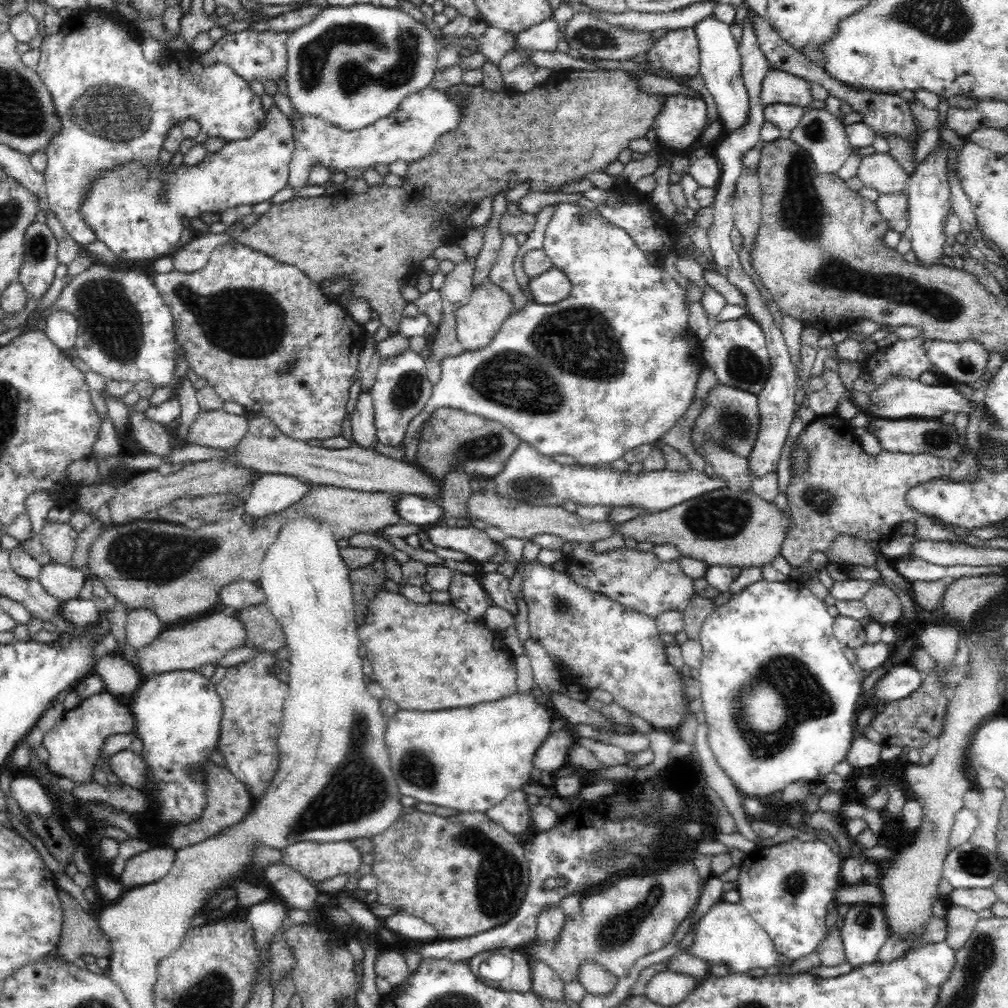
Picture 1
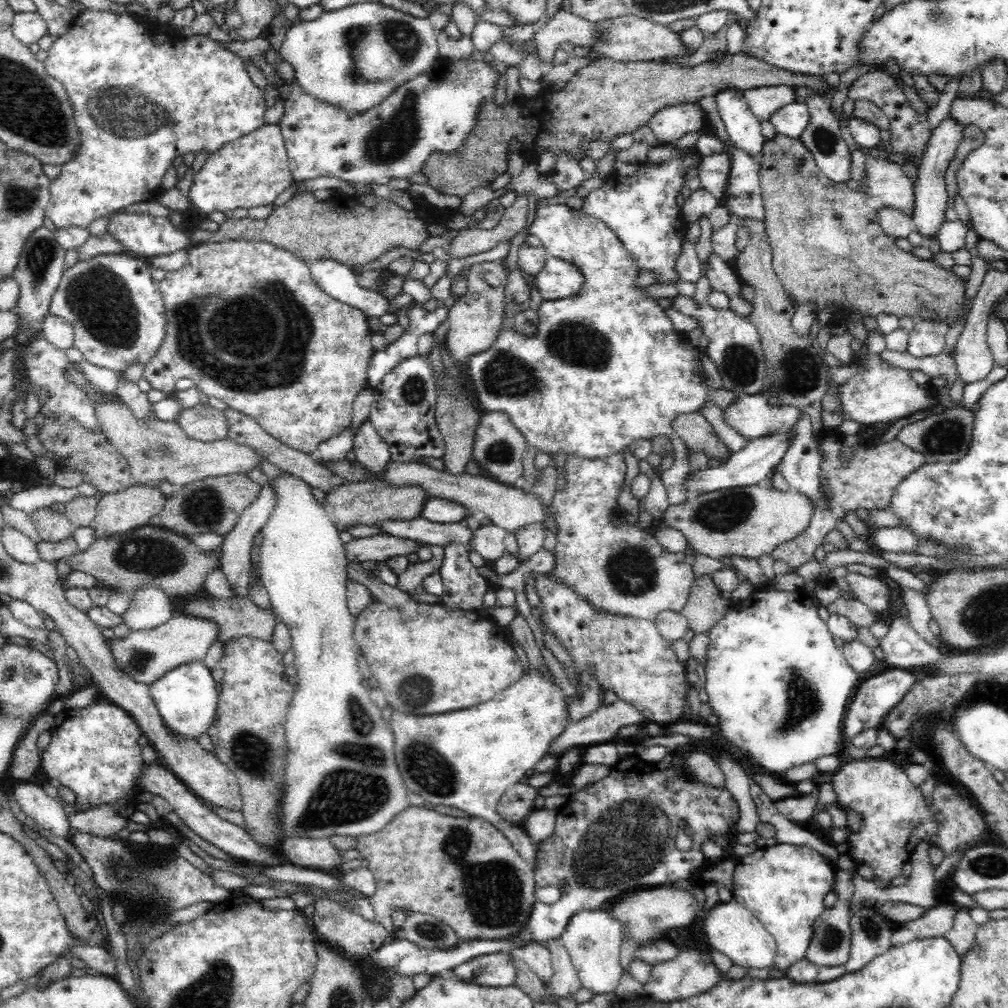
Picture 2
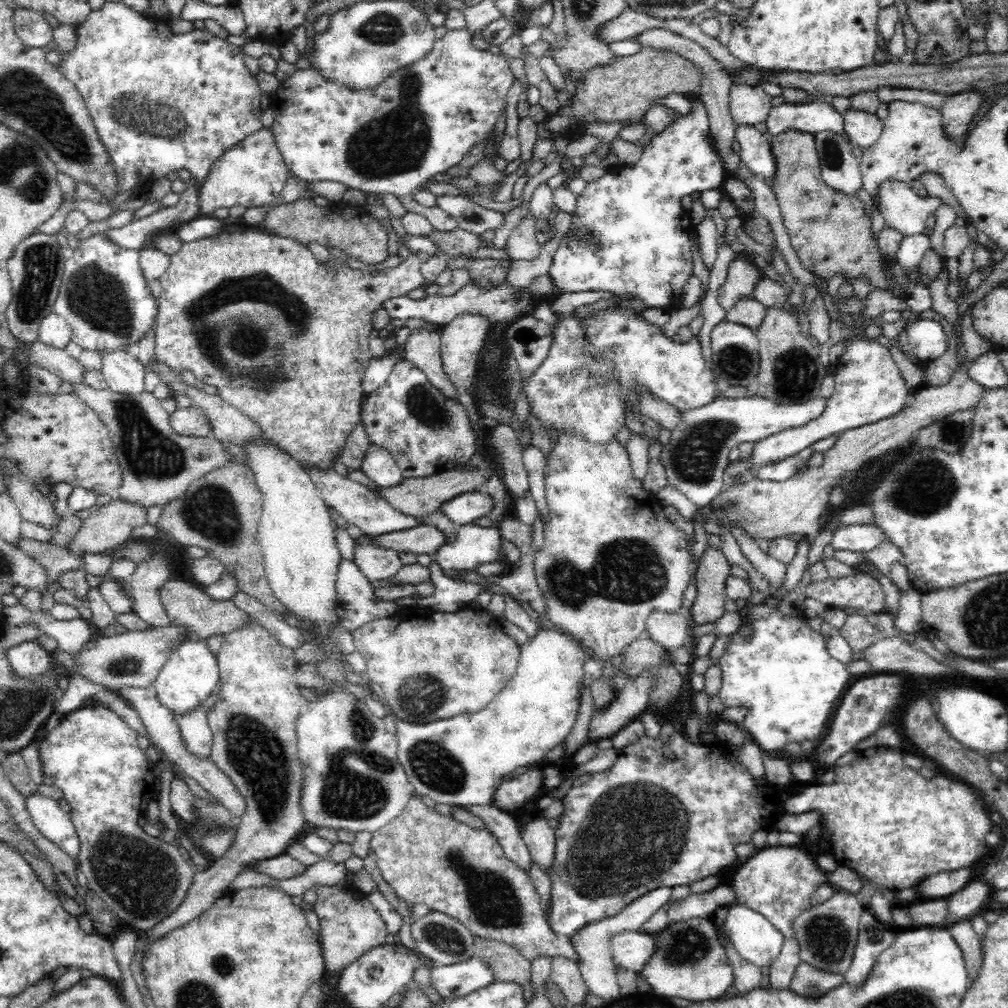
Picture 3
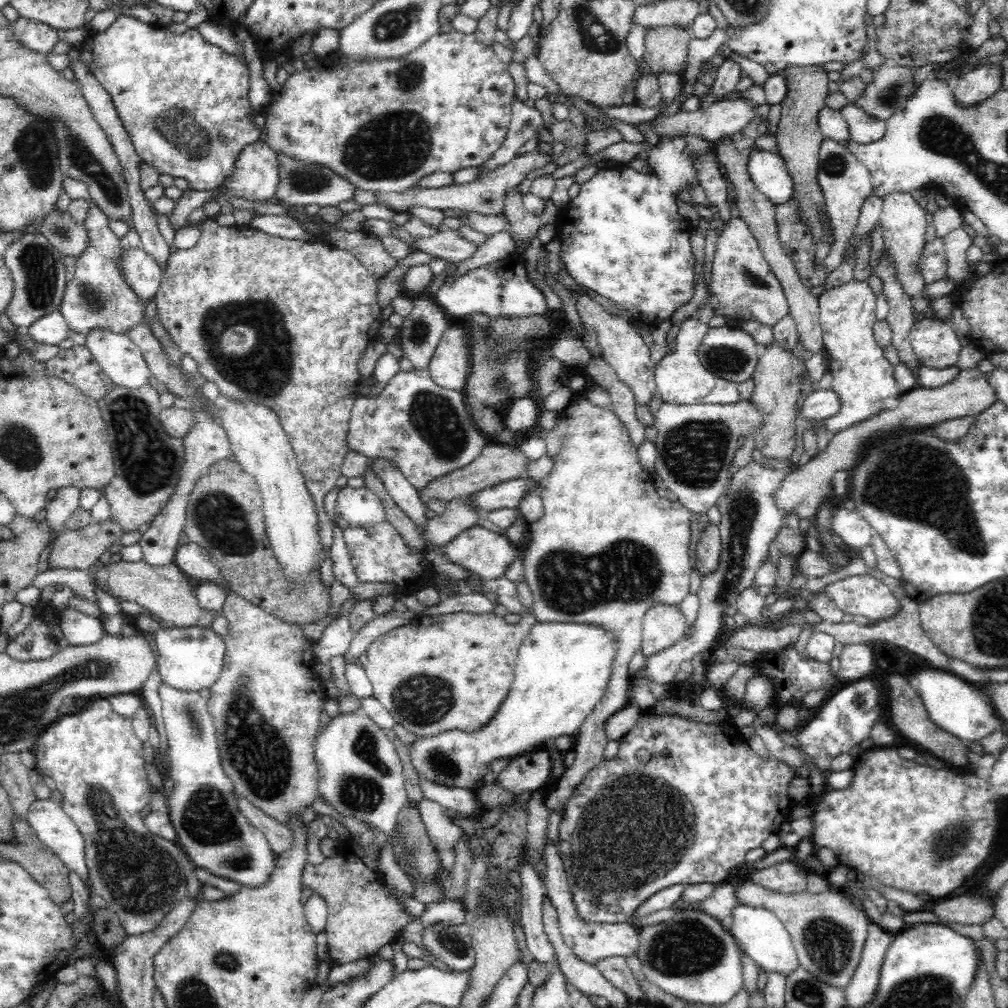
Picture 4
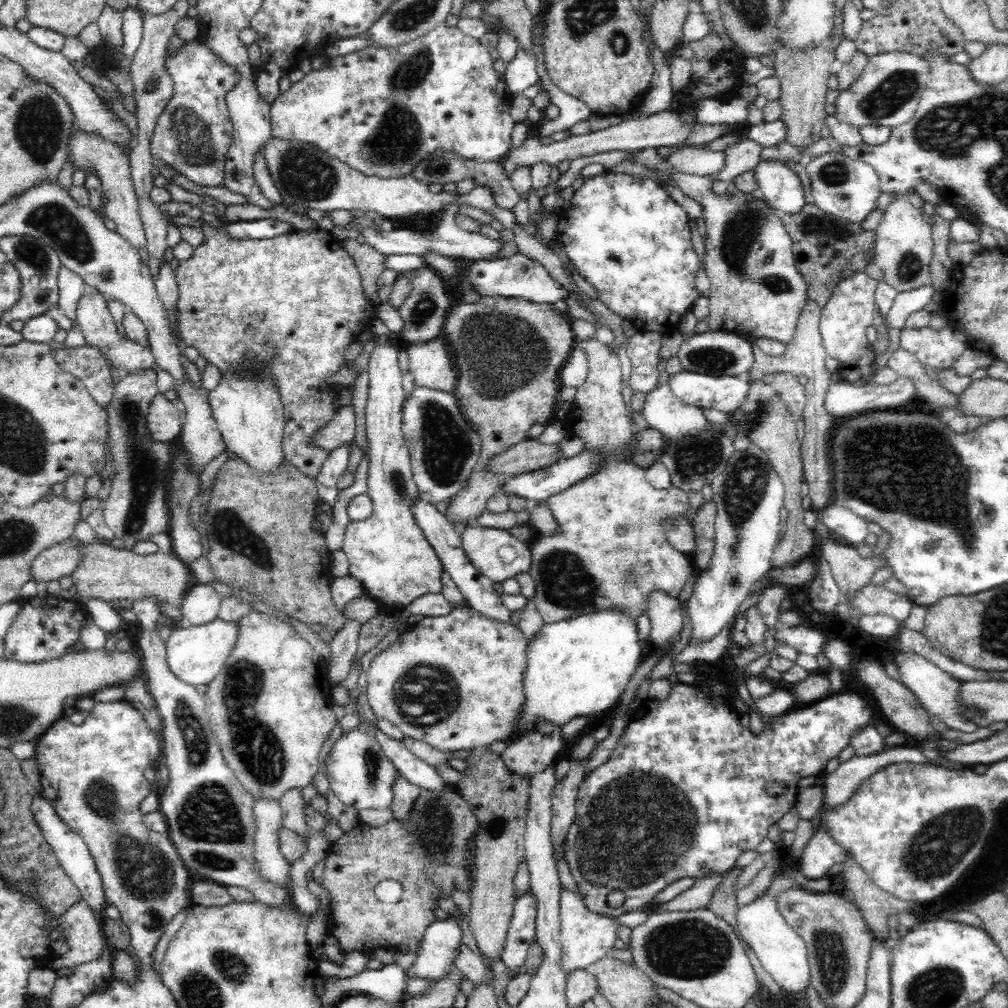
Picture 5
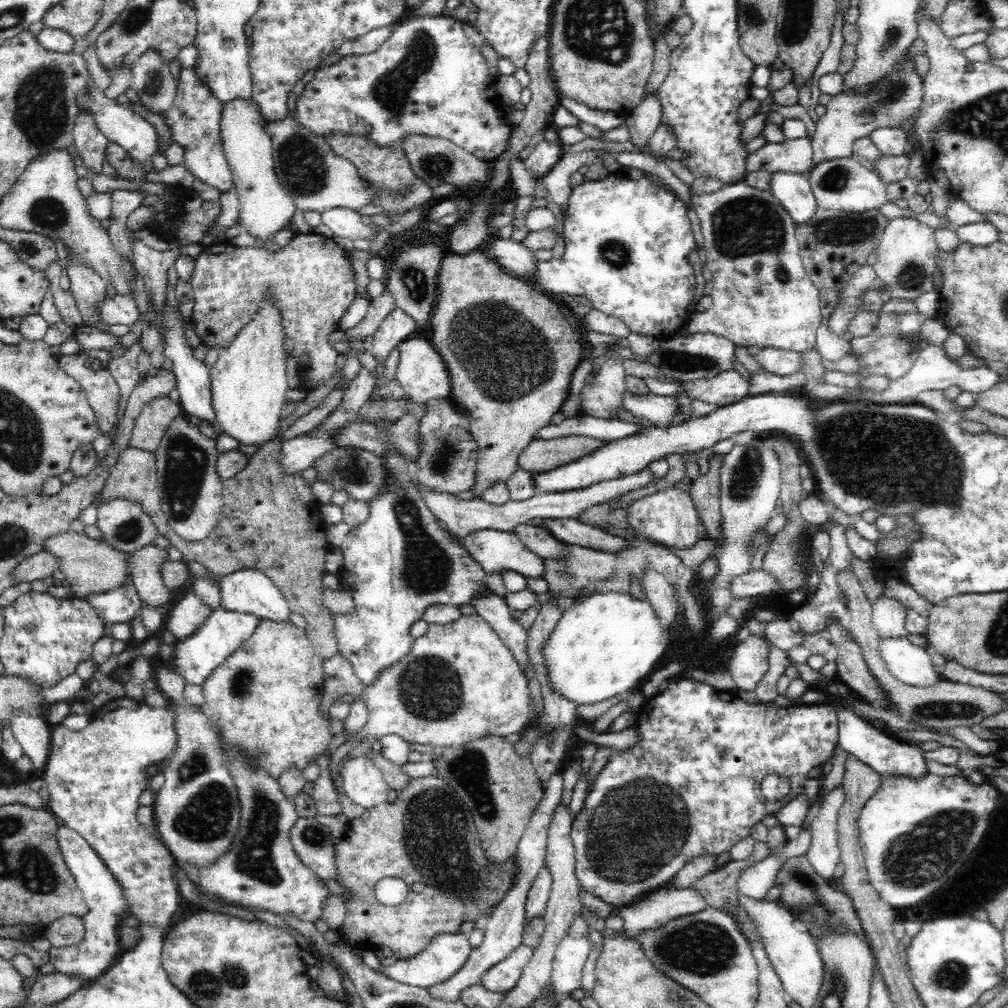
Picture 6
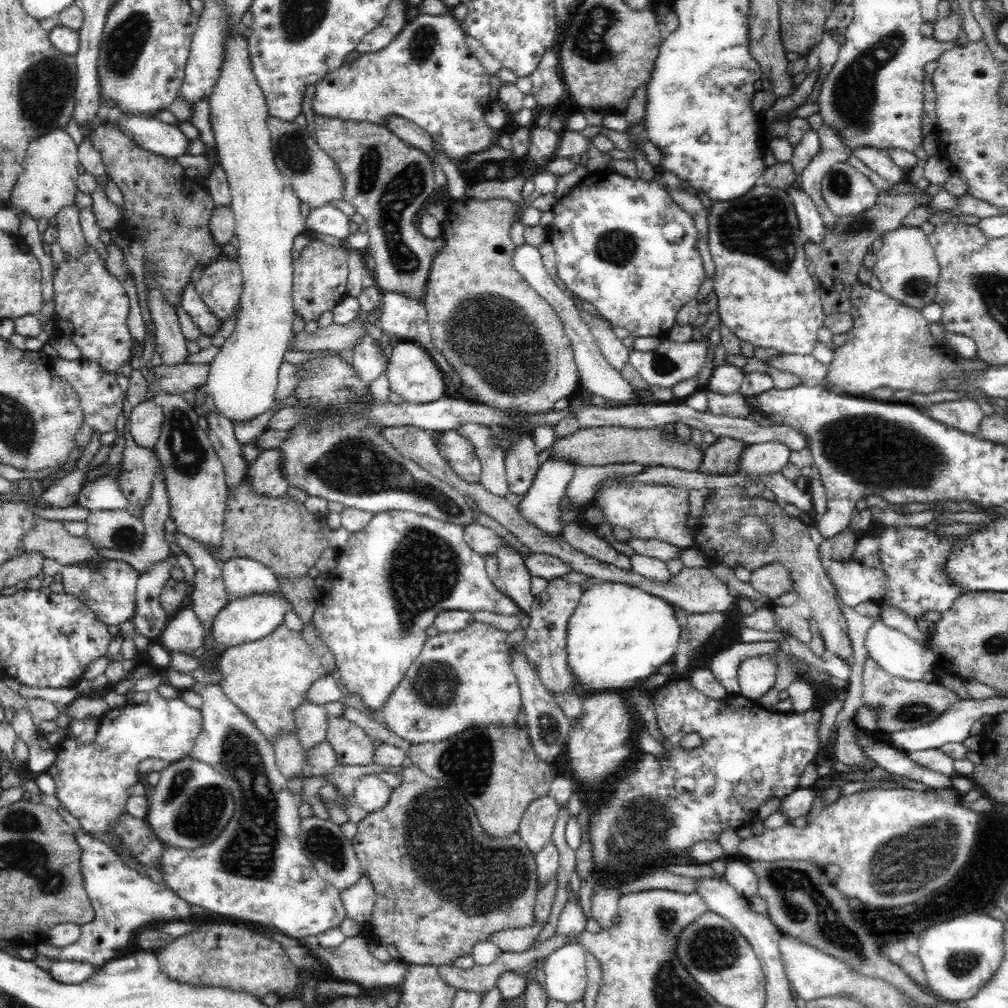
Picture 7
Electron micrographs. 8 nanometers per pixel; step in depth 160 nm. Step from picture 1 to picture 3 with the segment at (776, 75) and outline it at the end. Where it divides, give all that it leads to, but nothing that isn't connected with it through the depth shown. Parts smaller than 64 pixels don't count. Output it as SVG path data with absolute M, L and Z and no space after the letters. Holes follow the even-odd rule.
M732 86L729 93L729 111L735 124L765 122L770 109L774 107L774 97L761 86Z

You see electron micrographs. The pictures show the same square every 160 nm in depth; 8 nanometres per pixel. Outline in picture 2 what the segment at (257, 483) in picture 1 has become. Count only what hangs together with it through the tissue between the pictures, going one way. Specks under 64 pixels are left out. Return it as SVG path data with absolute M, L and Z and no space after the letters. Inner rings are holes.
M270 481L260 486L259 496L256 496L256 500L240 514L237 523L234 528L223 536L223 543L221 544L222 553L222 568L221 572L227 576L230 588L233 592L240 597L248 596L246 587L250 580L251 562L250 551L254 541L256 532L265 525L265 522L269 519L273 508L276 506L277 495Z

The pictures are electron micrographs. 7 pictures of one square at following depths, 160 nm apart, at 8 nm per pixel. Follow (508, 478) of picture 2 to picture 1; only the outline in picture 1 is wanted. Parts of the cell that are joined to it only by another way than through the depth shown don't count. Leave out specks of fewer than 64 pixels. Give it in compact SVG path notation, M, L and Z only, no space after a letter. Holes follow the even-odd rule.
M440 407L432 410L432 415L427 418L421 428L423 430L420 432L420 438L417 438L418 444L415 458L410 464L416 465L420 470L428 473L440 485L443 484L445 476L450 471L464 471L471 478L477 476L493 478L498 474L500 468L504 468L504 462L508 460L508 456L511 456L512 452L520 444L520 439L510 430L504 428L502 424L452 407Z

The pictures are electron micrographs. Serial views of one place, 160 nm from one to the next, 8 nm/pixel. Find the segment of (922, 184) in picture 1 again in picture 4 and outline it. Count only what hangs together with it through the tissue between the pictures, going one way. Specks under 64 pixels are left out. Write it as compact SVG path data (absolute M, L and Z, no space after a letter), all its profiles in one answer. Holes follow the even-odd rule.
M980 63L959 76L954 93L958 107L967 109L983 103L1001 90L1000 64Z

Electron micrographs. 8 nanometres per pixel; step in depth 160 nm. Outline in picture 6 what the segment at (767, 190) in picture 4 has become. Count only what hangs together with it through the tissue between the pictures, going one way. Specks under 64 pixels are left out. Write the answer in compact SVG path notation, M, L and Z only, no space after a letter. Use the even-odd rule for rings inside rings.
M770 173L770 191L796 223L810 220L818 207L805 173Z

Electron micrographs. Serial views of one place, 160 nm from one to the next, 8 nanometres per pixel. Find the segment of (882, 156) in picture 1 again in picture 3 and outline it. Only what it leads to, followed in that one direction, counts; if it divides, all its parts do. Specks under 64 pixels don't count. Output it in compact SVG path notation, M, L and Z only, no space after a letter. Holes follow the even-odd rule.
M888 178L878 184L877 197L885 224L894 230L899 230L904 236L922 233L926 228L926 218L941 205L940 199L918 196L910 183L894 180L894 178Z

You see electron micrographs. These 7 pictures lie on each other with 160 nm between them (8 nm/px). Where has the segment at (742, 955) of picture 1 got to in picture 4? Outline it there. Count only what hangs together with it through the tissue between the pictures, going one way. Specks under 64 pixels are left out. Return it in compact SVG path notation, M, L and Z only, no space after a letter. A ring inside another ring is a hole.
M737 905L732 912L730 932L739 948L754 960L756 966L763 968L768 974L779 972L788 976L796 966L800 965L784 923L764 908Z

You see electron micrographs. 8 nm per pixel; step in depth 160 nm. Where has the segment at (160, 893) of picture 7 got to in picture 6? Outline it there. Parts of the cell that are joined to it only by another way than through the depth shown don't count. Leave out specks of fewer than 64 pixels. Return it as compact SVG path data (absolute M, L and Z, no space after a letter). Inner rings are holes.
M60 824L57 829L57 842L60 852L70 874L74 877L76 886L83 892L84 903L88 906L88 913L83 916L86 934L83 941L77 945L64 948L49 949L50 963L54 964L59 973L68 977L76 975L80 979L80 986L92 982L102 976L119 960L124 952L118 942L118 926L120 917L128 915L129 906L123 898L122 887L108 871L98 853L87 844L87 841L74 830Z

